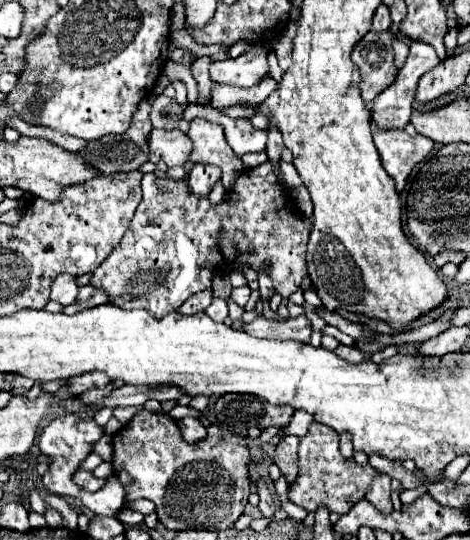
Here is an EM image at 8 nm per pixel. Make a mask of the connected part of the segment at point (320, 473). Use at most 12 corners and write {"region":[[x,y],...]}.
{"region":[[313,421],[299,437],[289,499],[343,515],[379,471],[345,461],[337,431]]}

